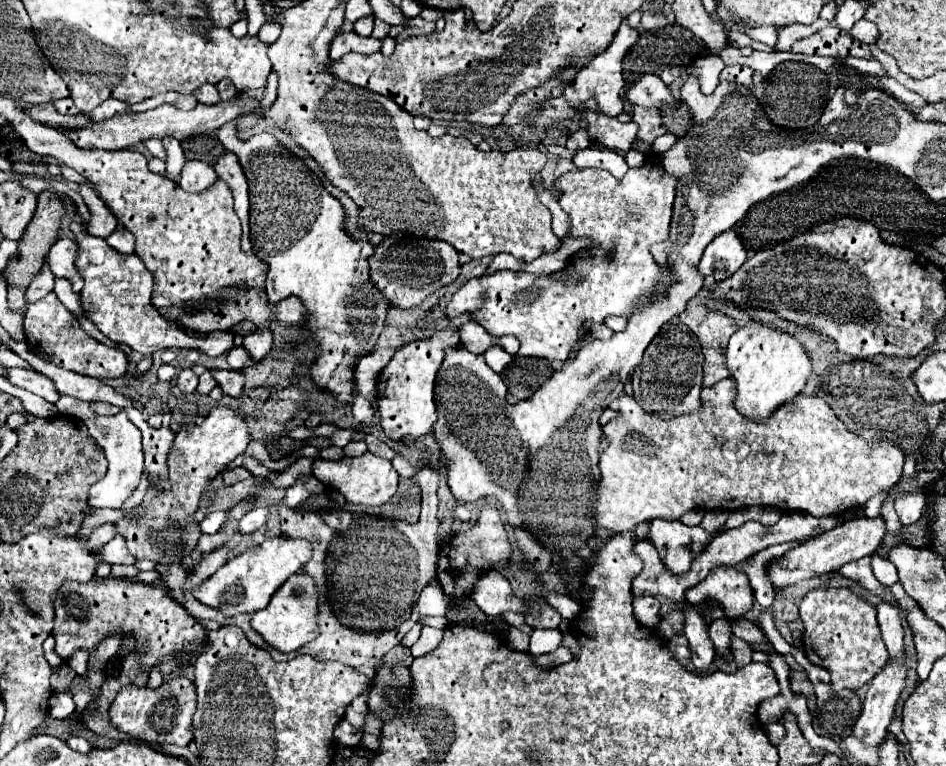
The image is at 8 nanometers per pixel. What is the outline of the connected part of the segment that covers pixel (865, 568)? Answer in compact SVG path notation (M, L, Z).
M862 557L862 559L854 561L854 563L846 563L846 565L838 567L836 573L844 575L844 577L848 577L848 579L860 581L866 589L870 589L870 591L876 593L876 595L882 595L882 593L884 593L884 585L882 585L882 583L874 577L874 573L872 573L870 557Z

